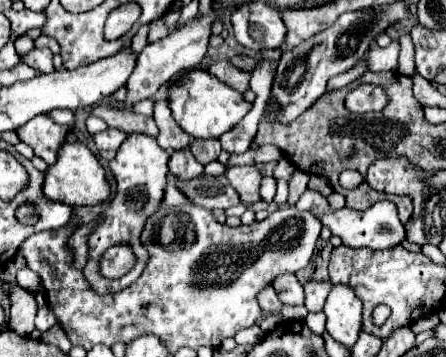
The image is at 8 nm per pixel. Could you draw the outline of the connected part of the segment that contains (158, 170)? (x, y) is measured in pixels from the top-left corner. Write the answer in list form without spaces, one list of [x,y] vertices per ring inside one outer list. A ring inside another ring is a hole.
[[[128,134],[122,148],[118,148],[114,160],[110,160],[110,170],[116,178],[118,192],[110,202],[102,204],[104,222],[98,226],[98,230],[88,240],[90,260],[84,266],[84,276],[88,278],[88,282],[92,284],[92,288],[98,294],[120,292],[122,288],[130,286],[142,274],[142,270],[146,266],[146,260],[148,260],[148,252],[140,244],[140,232],[142,232],[142,226],[144,226],[146,218],[152,216],[160,208],[160,202],[162,202],[162,196],[164,196],[164,186],[166,186],[166,174],[168,174],[168,158],[170,158],[170,154],[156,144],[156,138],[142,136],[142,134]],[[114,244],[128,244],[132,248],[134,256],[136,256],[136,264],[126,276],[122,276],[118,280],[106,280],[100,274],[100,258]]]

